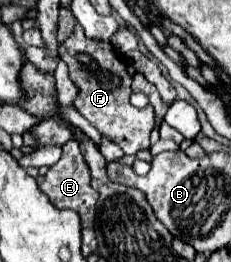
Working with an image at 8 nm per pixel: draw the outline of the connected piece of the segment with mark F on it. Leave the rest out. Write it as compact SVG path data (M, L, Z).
M80 23L74 25L74 33L60 45L58 53L60 59L68 65L70 79L78 87L74 107L80 111L80 115L88 119L102 135L118 143L126 155L134 155L140 149L148 149L150 131L154 127L154 109L152 105L138 109L130 103L132 75L128 73L126 59L110 43L88 39Z

